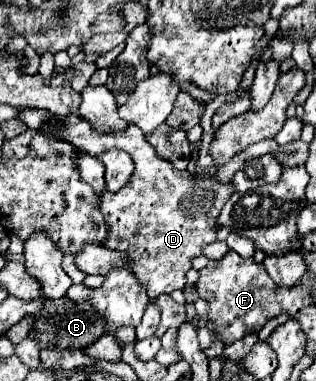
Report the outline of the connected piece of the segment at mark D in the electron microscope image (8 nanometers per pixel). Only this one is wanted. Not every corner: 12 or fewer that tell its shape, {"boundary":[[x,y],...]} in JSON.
{"boundary":[[137,125],[41,131],[135,161],[99,211],[151,301],[183,289],[235,193],[159,157]]}

